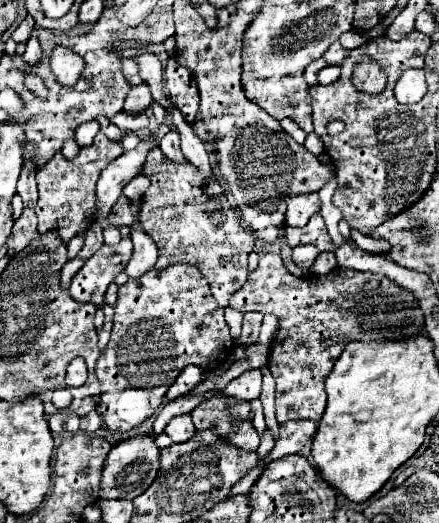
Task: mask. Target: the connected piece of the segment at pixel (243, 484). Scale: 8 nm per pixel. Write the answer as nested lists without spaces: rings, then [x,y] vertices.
[[[255,468],[255,470],[251,470],[247,476],[243,476],[233,488],[231,488],[231,494],[229,494],[229,498],[235,498],[237,494],[247,494],[247,490],[253,486],[253,482],[255,482],[255,478],[259,478],[259,474],[261,474],[261,468]]]

